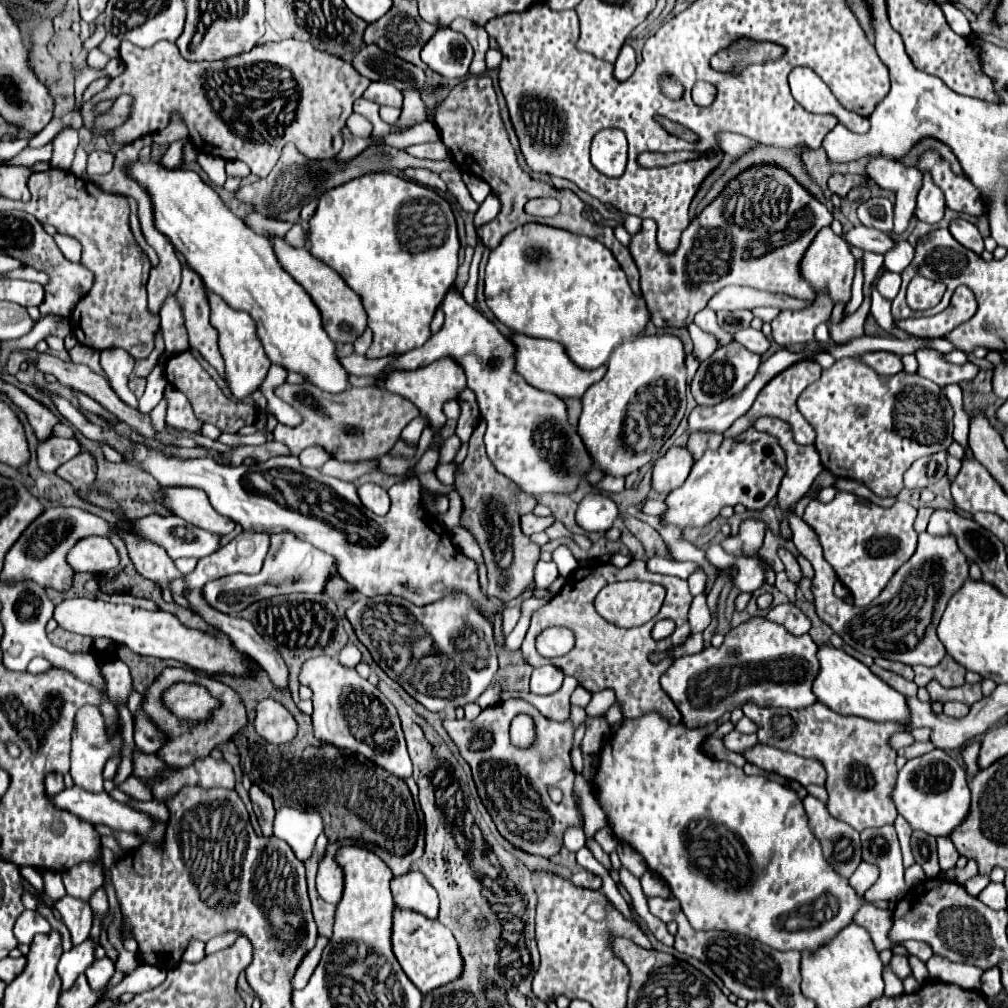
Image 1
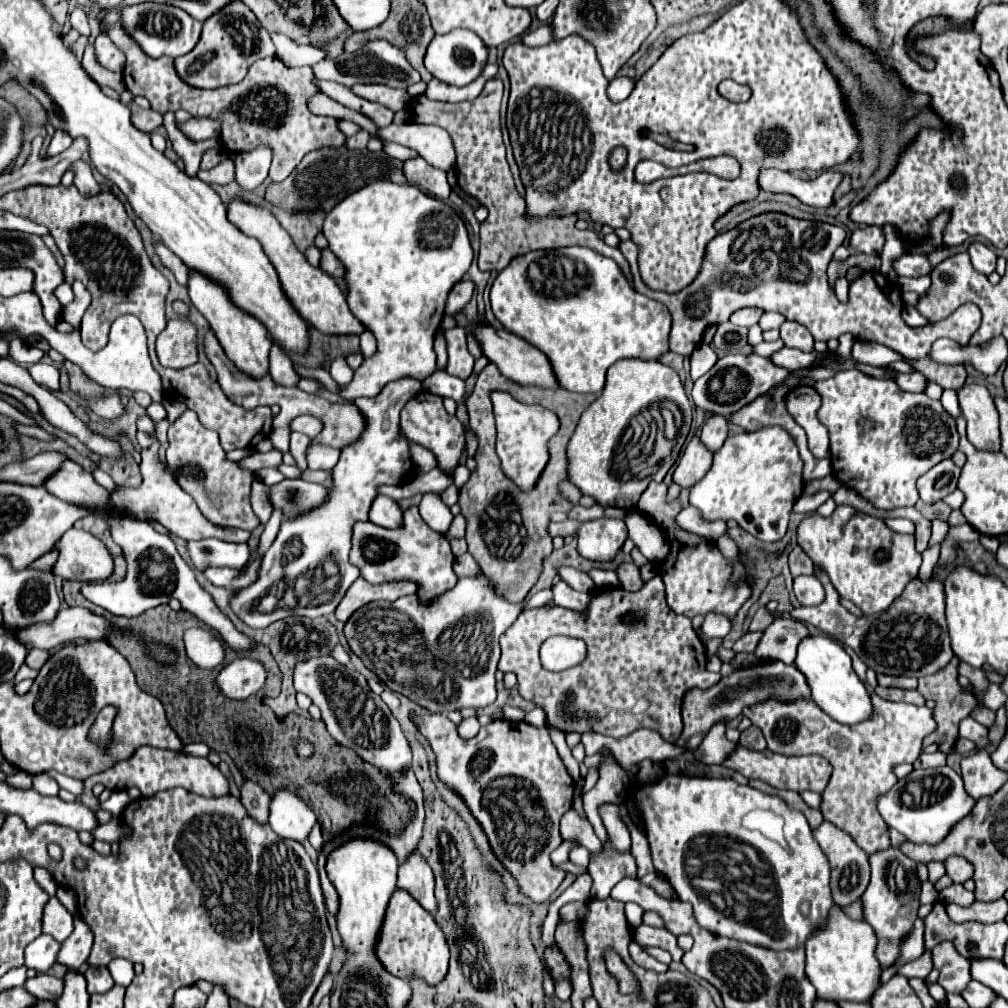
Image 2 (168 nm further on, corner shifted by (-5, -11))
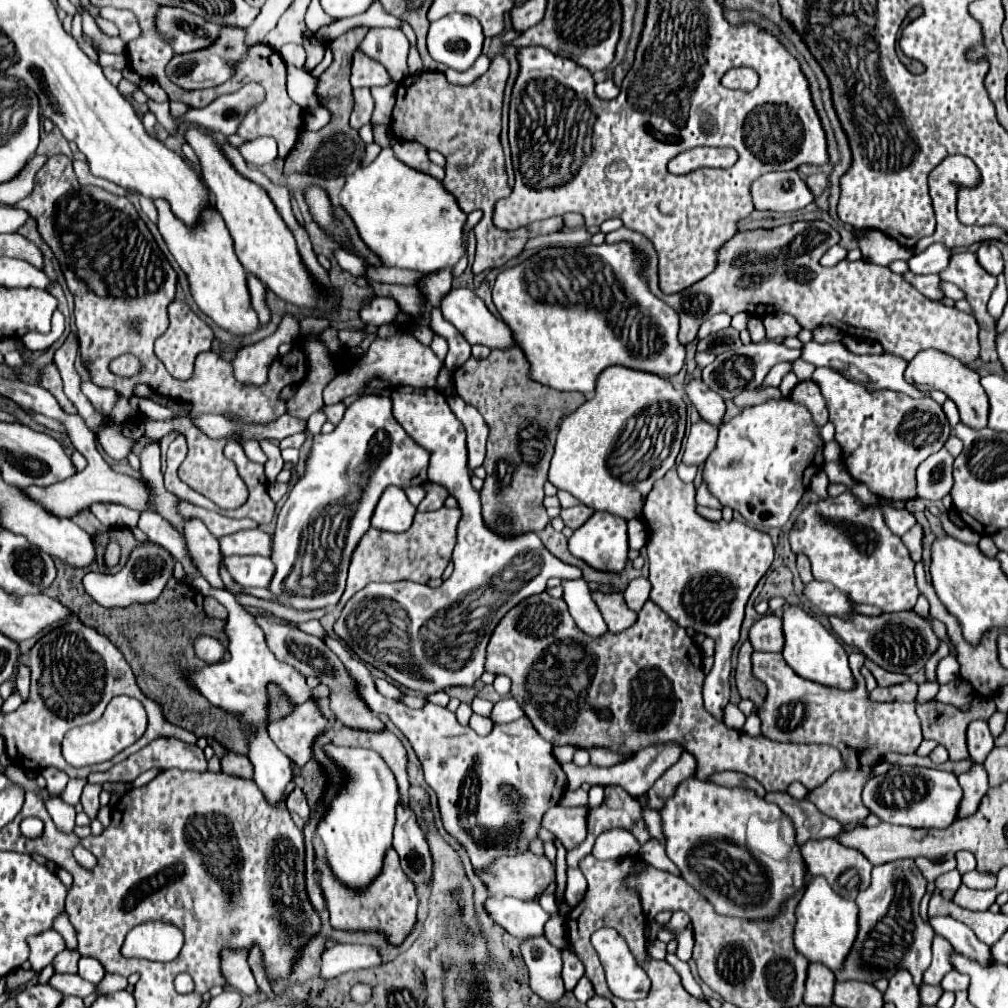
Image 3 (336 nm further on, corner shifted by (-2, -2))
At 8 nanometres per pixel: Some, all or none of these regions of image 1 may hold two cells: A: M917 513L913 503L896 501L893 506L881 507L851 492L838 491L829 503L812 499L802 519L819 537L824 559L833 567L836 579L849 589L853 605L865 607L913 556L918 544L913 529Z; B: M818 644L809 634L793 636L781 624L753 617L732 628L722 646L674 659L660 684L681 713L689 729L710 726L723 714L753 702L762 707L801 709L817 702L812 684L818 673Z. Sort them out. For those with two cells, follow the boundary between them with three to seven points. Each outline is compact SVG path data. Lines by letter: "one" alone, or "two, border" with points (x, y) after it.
A: one
B: one

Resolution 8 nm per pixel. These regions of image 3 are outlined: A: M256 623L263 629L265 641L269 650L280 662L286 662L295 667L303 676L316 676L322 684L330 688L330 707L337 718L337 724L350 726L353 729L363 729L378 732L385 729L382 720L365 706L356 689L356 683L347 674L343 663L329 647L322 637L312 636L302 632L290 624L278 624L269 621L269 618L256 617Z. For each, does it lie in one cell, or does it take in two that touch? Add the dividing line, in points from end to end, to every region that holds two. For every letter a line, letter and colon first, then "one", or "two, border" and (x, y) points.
A: one

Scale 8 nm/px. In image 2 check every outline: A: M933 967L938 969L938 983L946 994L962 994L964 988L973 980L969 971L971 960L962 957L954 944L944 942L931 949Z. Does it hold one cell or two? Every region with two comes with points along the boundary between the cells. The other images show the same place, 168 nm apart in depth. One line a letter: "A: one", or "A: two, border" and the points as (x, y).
A: one

